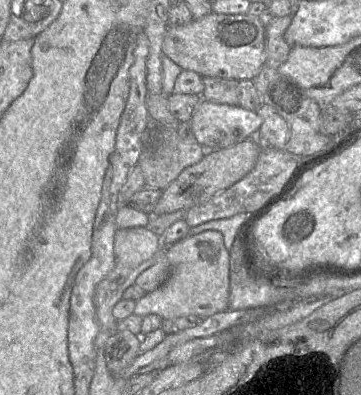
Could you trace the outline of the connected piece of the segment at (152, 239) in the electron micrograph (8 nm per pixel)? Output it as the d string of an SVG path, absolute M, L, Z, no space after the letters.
M147 227L117 229L113 248L116 262L135 268L160 251L160 237Z

